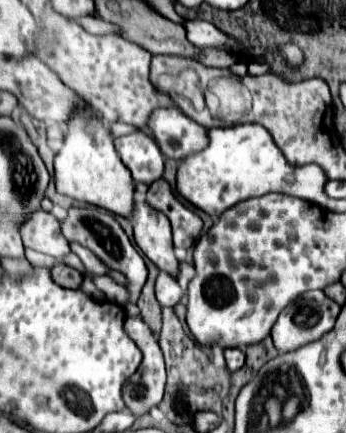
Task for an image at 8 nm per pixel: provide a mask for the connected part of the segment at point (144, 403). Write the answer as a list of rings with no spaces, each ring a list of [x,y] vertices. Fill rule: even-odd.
[[[127,317],[125,319],[125,331],[129,333],[129,337],[137,343],[137,347],[143,353],[143,363],[139,367],[139,373],[123,387],[123,399],[129,411],[133,411],[133,415],[145,415],[151,407],[155,407],[161,399],[163,399],[163,389],[165,389],[165,363],[163,363],[163,353],[159,347],[157,337],[153,335],[153,331],[149,329],[149,325],[141,319],[141,317]]]

